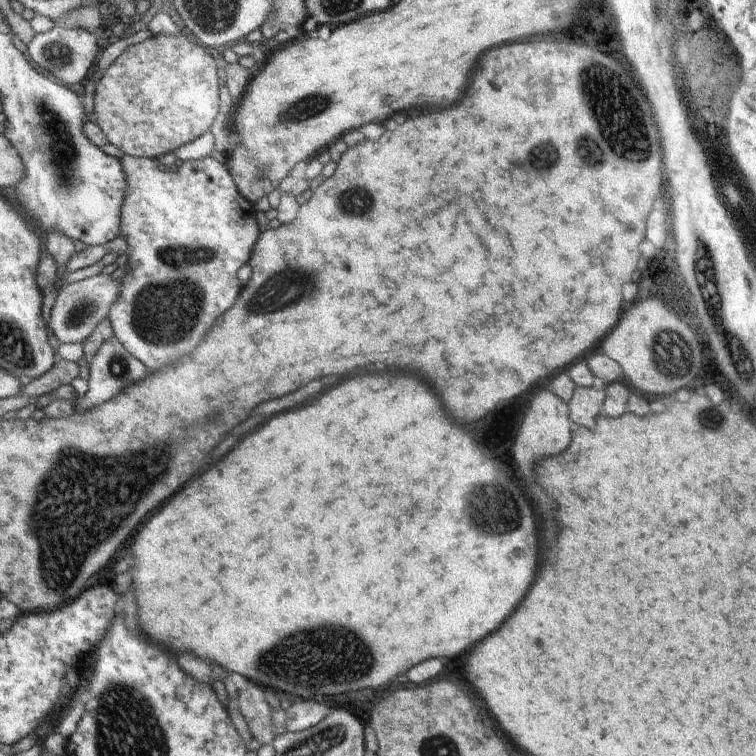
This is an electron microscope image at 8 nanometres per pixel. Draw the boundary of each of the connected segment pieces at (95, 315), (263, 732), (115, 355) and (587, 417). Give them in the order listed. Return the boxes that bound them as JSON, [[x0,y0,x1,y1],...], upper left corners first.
[[52,273,123,343],[237,681,279,746],[75,336,152,412],[567,386,605,430]]

